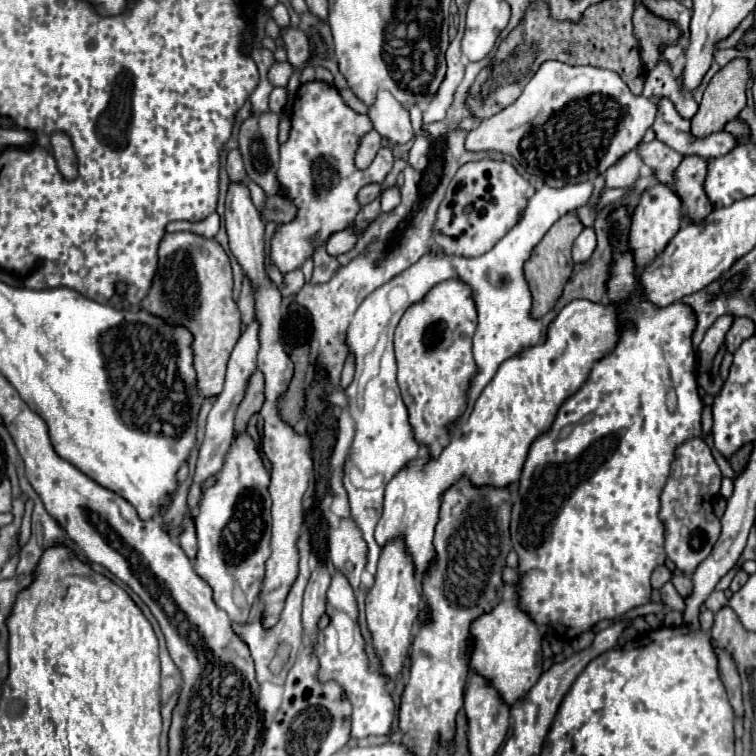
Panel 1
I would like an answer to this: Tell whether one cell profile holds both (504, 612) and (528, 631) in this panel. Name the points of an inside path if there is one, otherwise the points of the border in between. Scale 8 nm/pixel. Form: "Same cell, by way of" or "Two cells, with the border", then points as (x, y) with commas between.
Same cell, by way of (518, 618)

